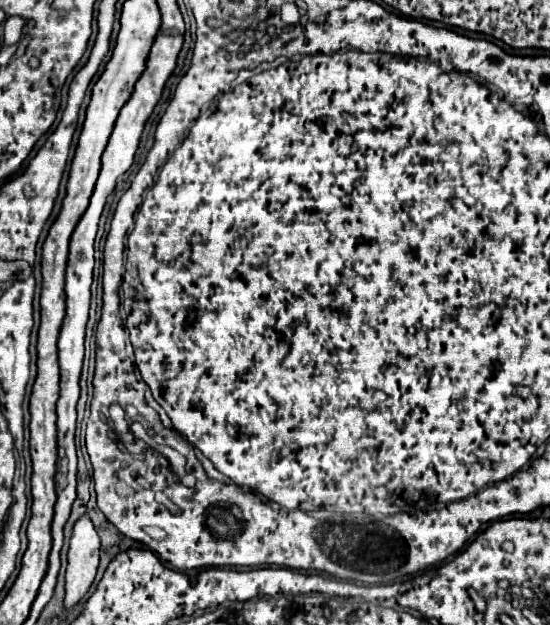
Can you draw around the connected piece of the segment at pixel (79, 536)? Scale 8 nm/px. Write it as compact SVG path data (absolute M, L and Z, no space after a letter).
M88 515L74 523L66 569L66 609L72 609L90 589L100 561L100 537Z

